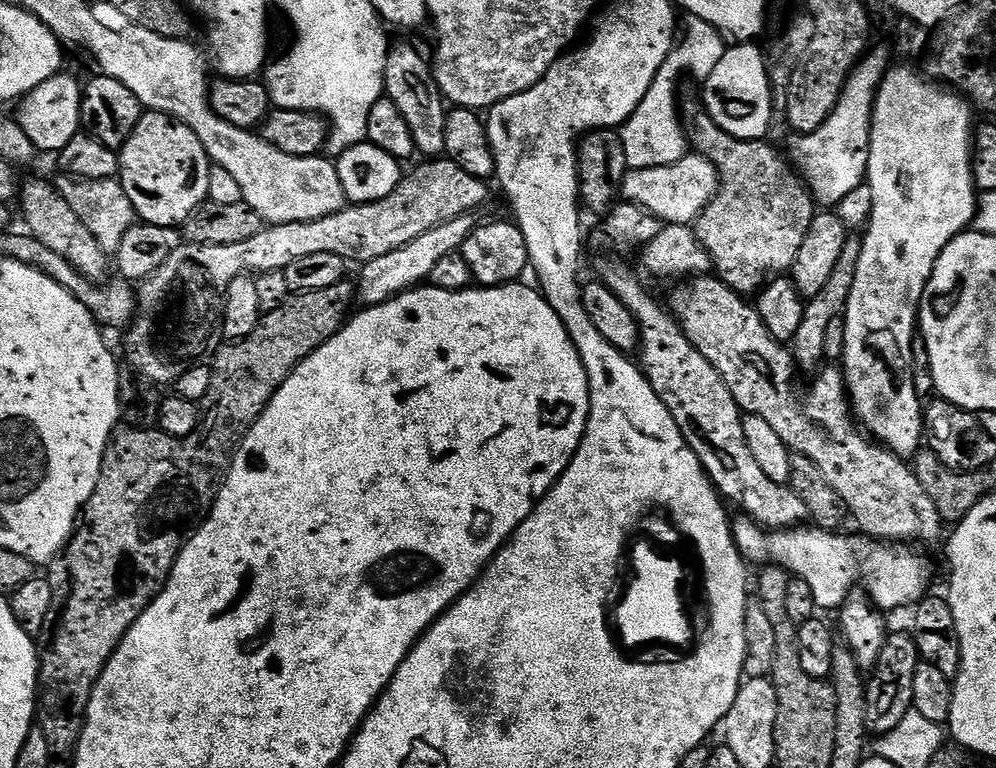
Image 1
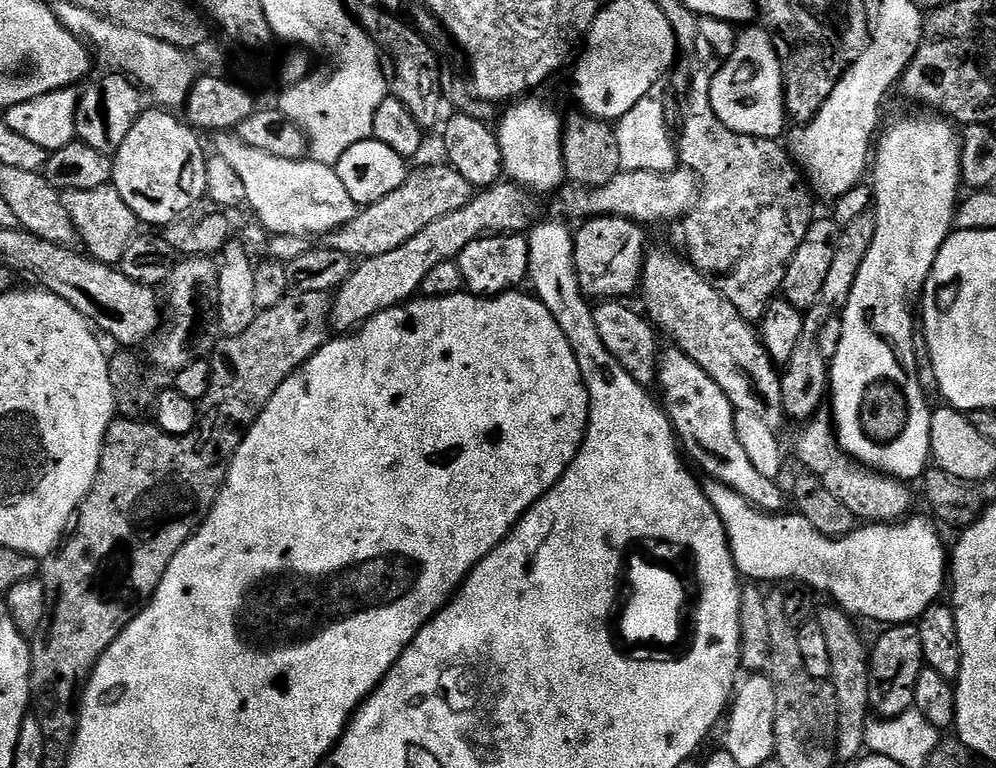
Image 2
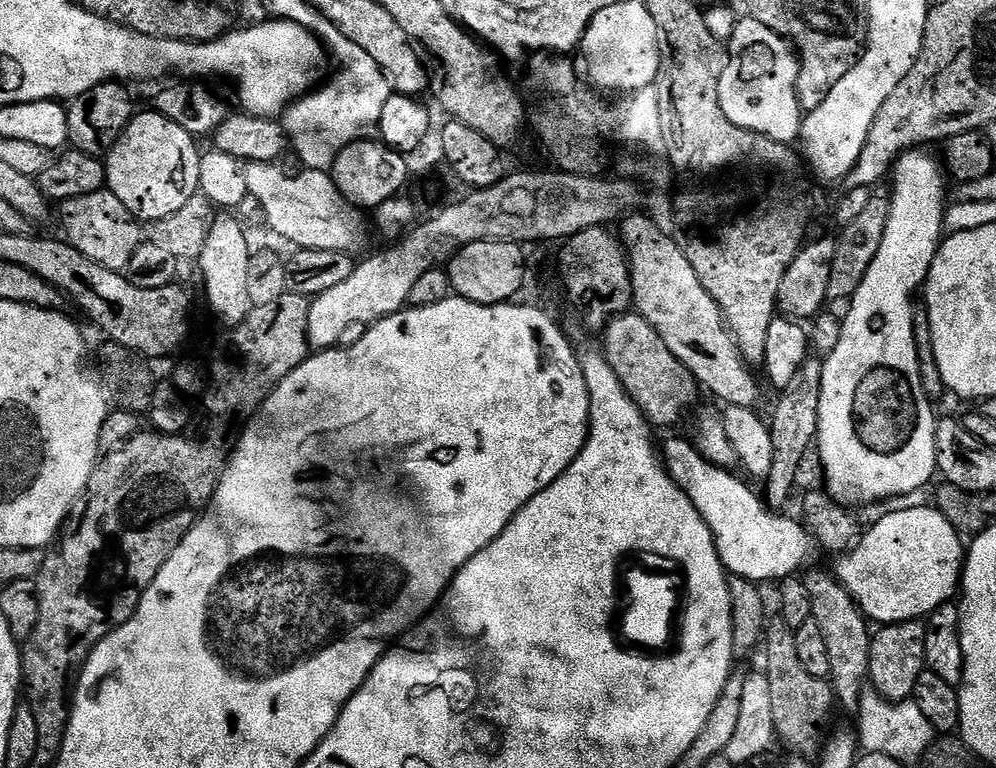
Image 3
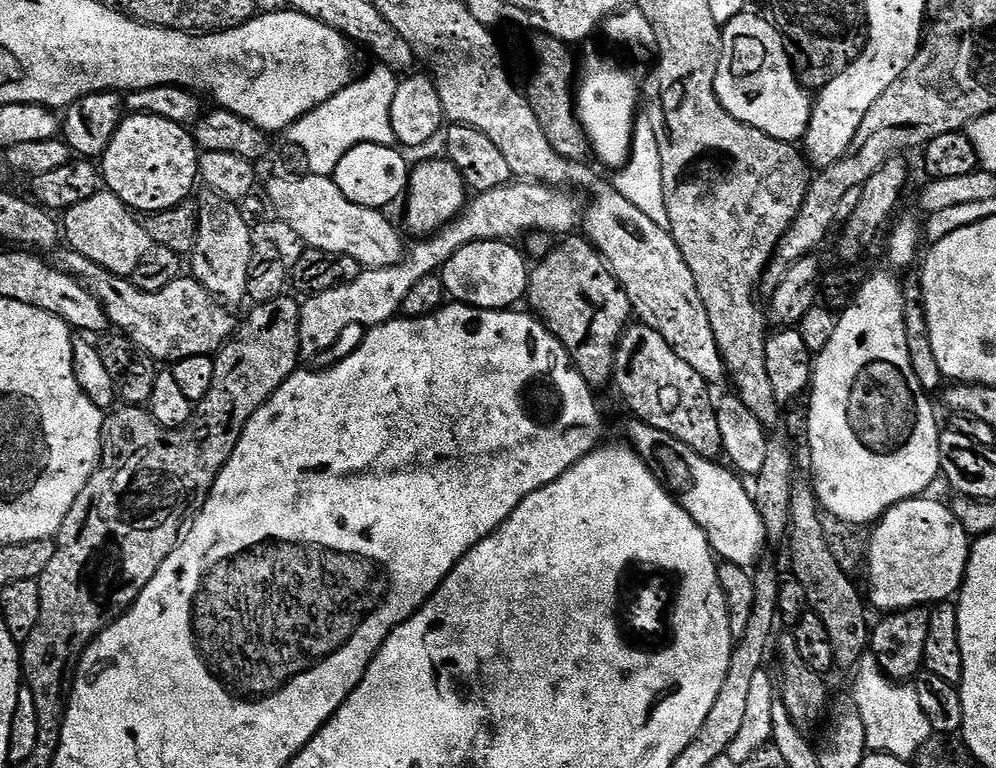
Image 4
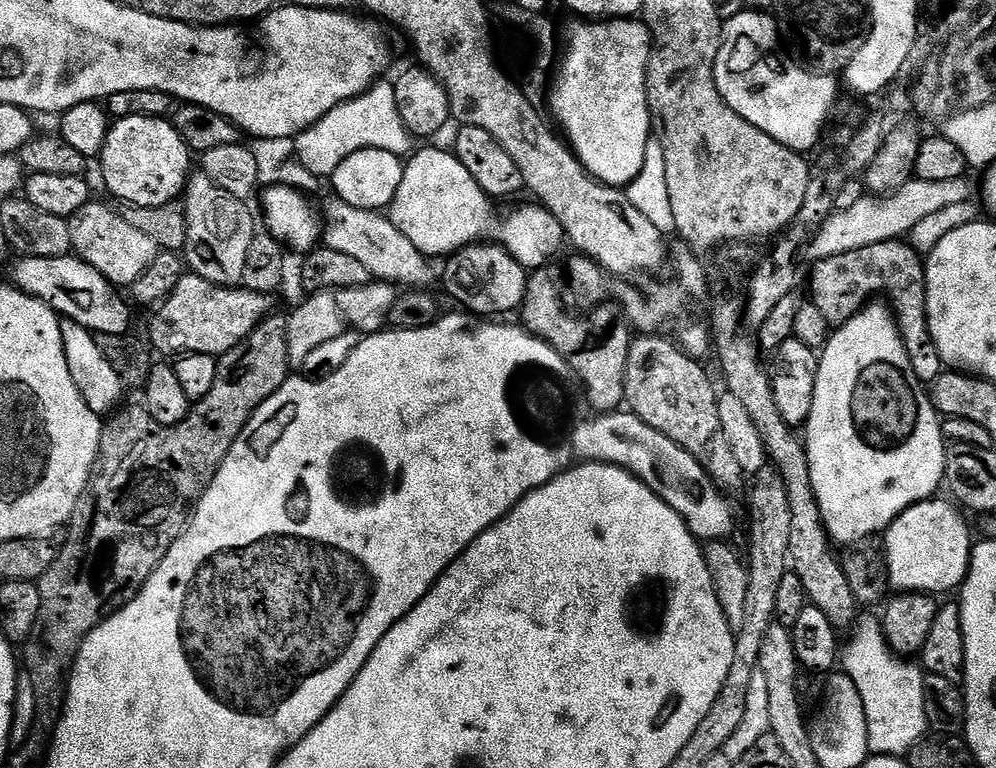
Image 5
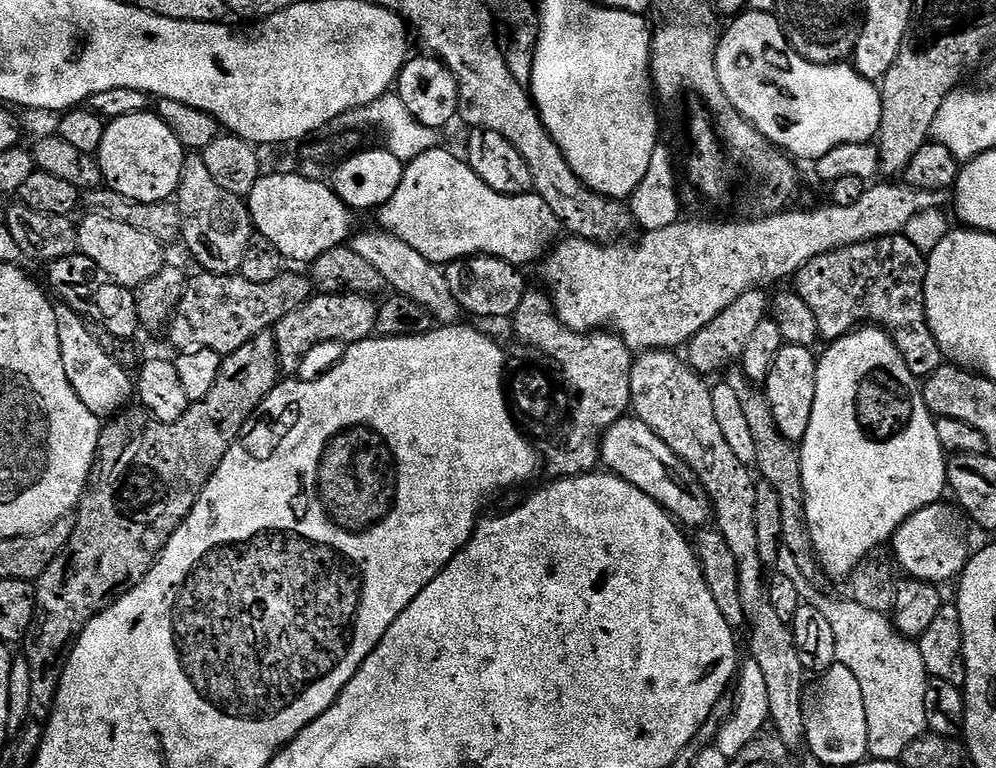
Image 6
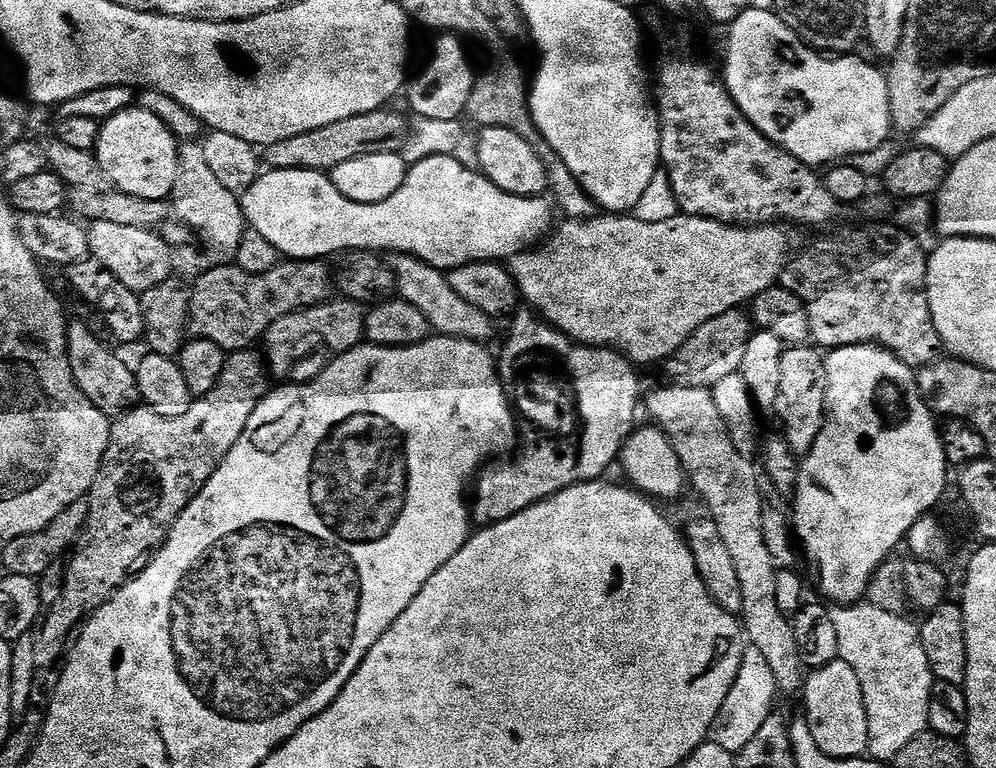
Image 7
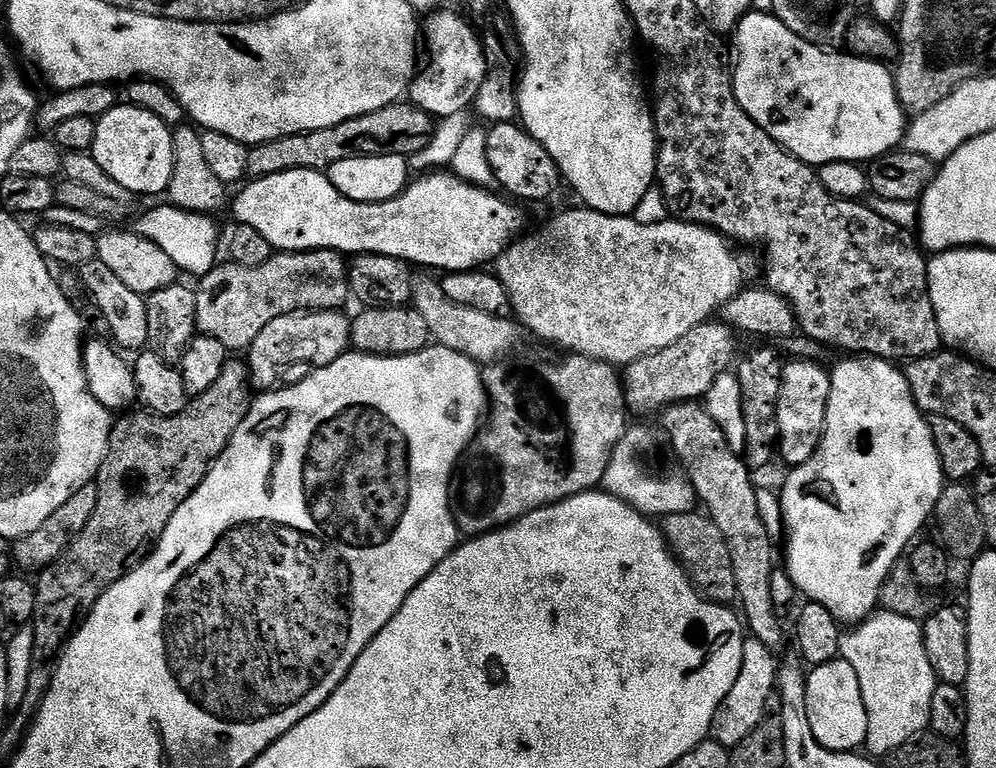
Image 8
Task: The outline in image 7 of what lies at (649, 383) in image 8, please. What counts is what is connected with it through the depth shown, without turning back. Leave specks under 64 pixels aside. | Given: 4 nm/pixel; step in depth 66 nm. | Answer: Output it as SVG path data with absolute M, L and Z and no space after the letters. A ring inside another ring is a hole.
M732 308L726 314L718 314L718 318L710 318L710 322L698 326L698 330L694 330L694 334L690 334L690 338L686 338L684 345L667 361L671 379L690 388L711 390L718 382L722 382L722 378L737 375L742 366L746 342L753 331L749 313L740 308Z

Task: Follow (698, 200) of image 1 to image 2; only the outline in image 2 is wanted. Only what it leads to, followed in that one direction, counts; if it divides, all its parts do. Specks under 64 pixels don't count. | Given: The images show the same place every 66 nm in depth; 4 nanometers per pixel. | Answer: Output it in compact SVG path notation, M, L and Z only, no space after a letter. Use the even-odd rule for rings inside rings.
M677 166L673 172L621 170L614 178L610 178L606 186L587 188L568 182L558 192L569 221L583 222L593 216L621 216L645 226L660 224L663 220L683 221L689 210L696 205L696 197L699 195L700 181L689 168L683 166Z

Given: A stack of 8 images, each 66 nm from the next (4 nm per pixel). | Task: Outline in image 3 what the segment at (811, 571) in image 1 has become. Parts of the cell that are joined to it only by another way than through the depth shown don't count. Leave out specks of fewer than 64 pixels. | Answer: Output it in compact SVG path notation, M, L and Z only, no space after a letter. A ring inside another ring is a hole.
M691 439L682 441L680 448L669 450L668 460L666 456L666 468L672 479L690 498L698 514L702 514L706 526L710 526L712 537L716 539L720 560L733 577L753 582L761 582L760 580L779 582L797 575L801 571L799 568L811 558L814 540L799 519L791 520L790 517L784 516L788 514L777 514L766 507L765 501L759 495L754 496L738 477L732 476L736 474L727 468L720 468L717 464L710 463ZM935 506L900 508L886 513L861 540L859 537L855 541L851 551L839 557L840 565L834 568L834 575L865 617L883 626L926 618L938 606L949 603L957 595L965 559L965 541Z

